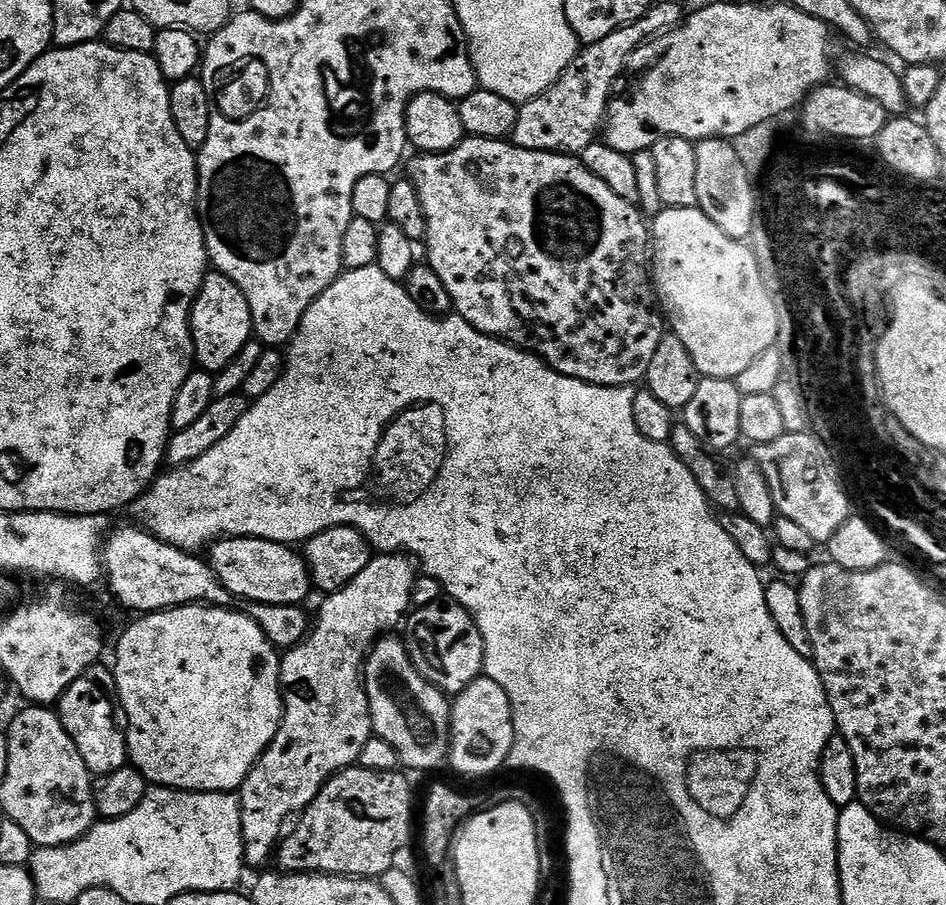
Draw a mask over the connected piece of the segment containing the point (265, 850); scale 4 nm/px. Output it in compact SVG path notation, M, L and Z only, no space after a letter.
M388 554L373 555L366 570L362 570L358 578L323 597L324 605L320 608L320 617L317 620L315 617L314 627L300 643L283 653L280 687L284 694L284 716L280 719L280 729L272 745L260 755L260 760L244 780L244 785L238 789L244 863L249 869L260 868L267 860L273 859L289 821L312 805L314 798L336 773L353 767L359 761L362 746L366 746L368 739L374 735L370 706L364 693L362 665L368 649L385 634L391 633L388 632L391 628L399 624L401 627L412 608L412 591L418 578L418 568L415 563L407 564L400 559L404 558L393 558Z

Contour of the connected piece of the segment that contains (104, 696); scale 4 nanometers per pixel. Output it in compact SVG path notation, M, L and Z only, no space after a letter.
M111 667L88 668L82 678L68 687L66 694L58 701L58 715L66 734L74 738L82 762L86 762L93 777L105 776L129 763L128 730L124 708L120 705L120 695L116 685L116 673Z

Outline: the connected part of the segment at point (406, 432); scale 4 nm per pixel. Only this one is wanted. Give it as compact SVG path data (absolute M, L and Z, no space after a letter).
M437 404L421 405L408 408L401 412L384 430L384 436L376 445L374 461L374 480L380 483L380 488L388 496L393 496L400 502L411 502L422 495L427 488L440 476L444 460L448 456L448 431L444 412Z

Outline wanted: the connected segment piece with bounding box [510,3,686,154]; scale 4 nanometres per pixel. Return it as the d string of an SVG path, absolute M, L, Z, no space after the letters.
M657 3L648 11L646 18L638 18L634 26L614 30L614 34L602 38L602 42L581 47L559 80L553 82L542 94L519 105L516 125L510 137L511 143L535 152L561 154L579 154L586 150L586 146L597 143L608 115L609 103L614 96L612 87L623 74L624 63L651 36L675 29L685 16L686 12L676 4Z

